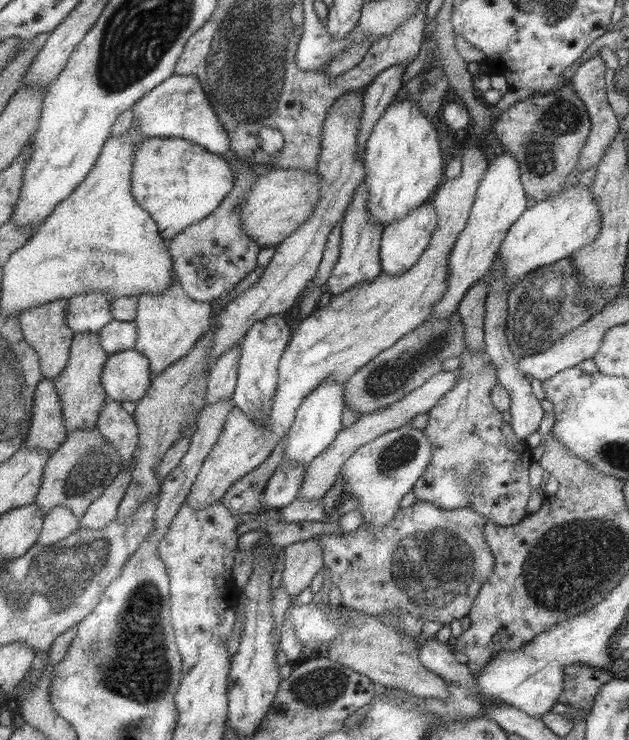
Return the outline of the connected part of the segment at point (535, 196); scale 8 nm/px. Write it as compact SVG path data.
M563 84L547 93L533 94L520 100L511 108L505 108L494 121L492 137L499 140L502 154L509 154L517 162L519 181L525 197L536 202L546 200L550 195L559 191L566 176L575 169L580 149L585 145L590 132L590 119L585 105L568 84Z

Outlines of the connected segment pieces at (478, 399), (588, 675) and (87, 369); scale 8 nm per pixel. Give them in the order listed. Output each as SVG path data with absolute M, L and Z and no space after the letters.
M463 349L459 357L461 374L457 376L457 382L428 410L427 424L422 430L431 446L431 458L413 485L412 492L416 500L425 500L445 510L467 507L499 526L512 526L525 516L525 505L531 494L527 480L527 468L533 461L530 448L524 440L515 436L510 423L505 422L490 402L491 388L498 381L484 350L473 352Z
M570 665L564 669L563 689L557 702L569 707L581 707L587 714L593 704L593 696L612 677L608 671L597 671L582 665Z
M77 332L69 345L69 360L65 368L54 379L55 392L67 432L77 428L96 428L96 420L106 394L101 386L101 367L108 355L99 346L99 336L93 332Z

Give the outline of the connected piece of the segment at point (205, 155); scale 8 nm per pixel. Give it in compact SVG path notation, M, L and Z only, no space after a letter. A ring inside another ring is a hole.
M146 138L138 140L132 155L130 192L137 205L157 223L161 238L171 240L175 234L205 218L219 207L225 196L233 189L234 174L223 156L206 152L201 146L181 138Z

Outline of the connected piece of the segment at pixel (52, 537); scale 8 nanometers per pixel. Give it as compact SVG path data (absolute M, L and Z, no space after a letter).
M57 506L43 514L42 529L37 535L37 544L49 546L63 540L79 528L79 519L69 508Z

